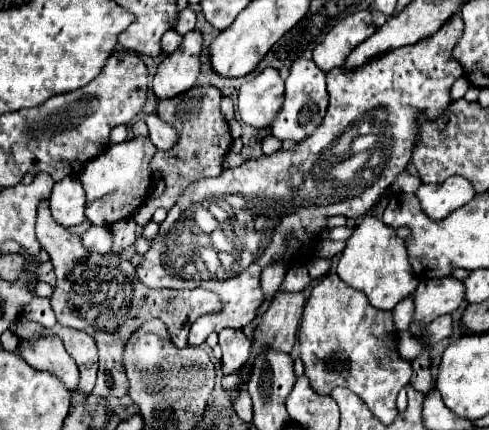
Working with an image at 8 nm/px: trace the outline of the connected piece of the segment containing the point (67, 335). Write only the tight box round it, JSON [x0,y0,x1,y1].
[41,326,97,392]

